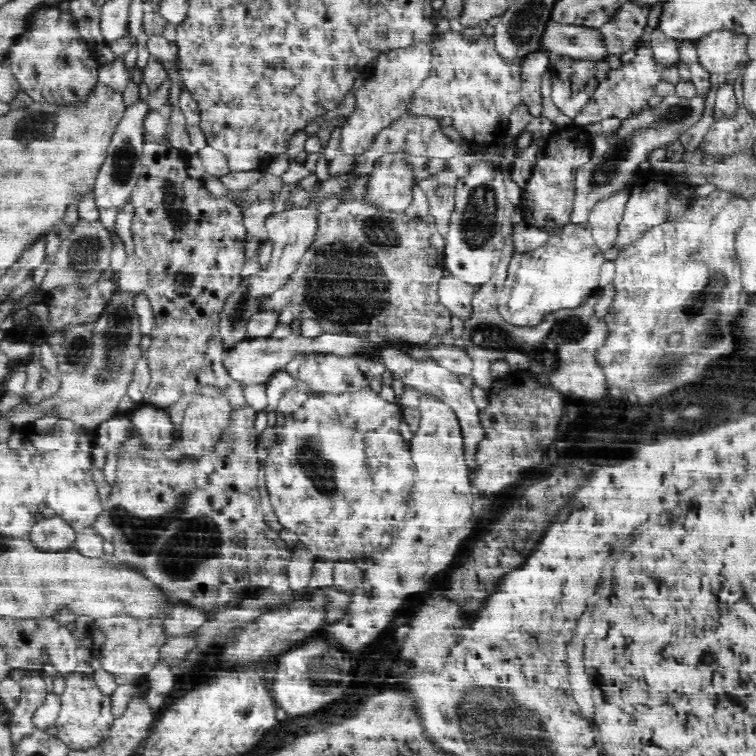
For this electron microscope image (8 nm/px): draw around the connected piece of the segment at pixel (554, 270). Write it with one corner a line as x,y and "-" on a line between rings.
590,221
568,223
562,234
554,234
538,248
514,254
507,262
508,270
503,290
498,296
498,314
501,314
510,326
536,326
546,314
554,310
569,309
580,306
584,299
600,286
600,266
606,256
600,251

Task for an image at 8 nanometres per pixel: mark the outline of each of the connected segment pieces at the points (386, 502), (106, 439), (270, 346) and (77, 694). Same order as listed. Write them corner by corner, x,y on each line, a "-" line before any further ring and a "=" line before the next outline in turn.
369,385
346,392
311,393
299,410
286,415
284,424
277,427
277,439
264,461
267,490
282,527
295,532
316,558
377,559
402,529
416,477
410,442
400,433
401,407
384,400
=
119,414
110,420
102,422
94,430
93,443
97,443
106,453
118,450
120,444
136,433
127,414
=
324,333
322,336
316,338
296,337
295,335
282,339
274,339
273,337
246,338
235,342
229,349
225,349
221,363
228,378
231,378
232,381
240,382
244,386
248,384
266,385
268,379
275,372
284,369
286,364
288,364
296,354
302,355
310,351
318,351
353,356
353,354
360,349
374,346
379,347
379,345
386,345
386,343
372,343
363,339
363,337
348,337
328,333
=
70,673
65,676
65,689
61,694
61,706
54,720
57,735
71,748
84,751
105,741
116,721
114,696
104,694
92,676

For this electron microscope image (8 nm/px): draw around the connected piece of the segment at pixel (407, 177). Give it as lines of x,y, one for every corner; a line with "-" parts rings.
382,156
376,160
371,170
366,193
370,195
370,201
376,201
386,209
397,211
408,206
412,182
415,182
412,168
406,163
404,156

